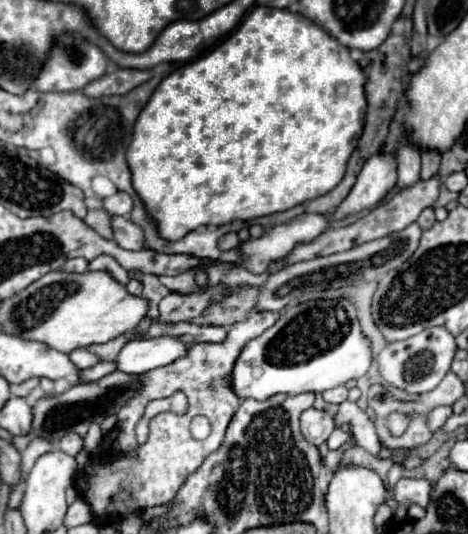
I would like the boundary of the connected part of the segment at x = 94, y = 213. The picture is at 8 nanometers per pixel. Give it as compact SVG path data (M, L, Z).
M104 208L88 210L84 222L86 222L92 230L96 230L100 236L104 236L104 238L108 238L108 240L114 236L114 234L112 234L112 216L110 216Z

